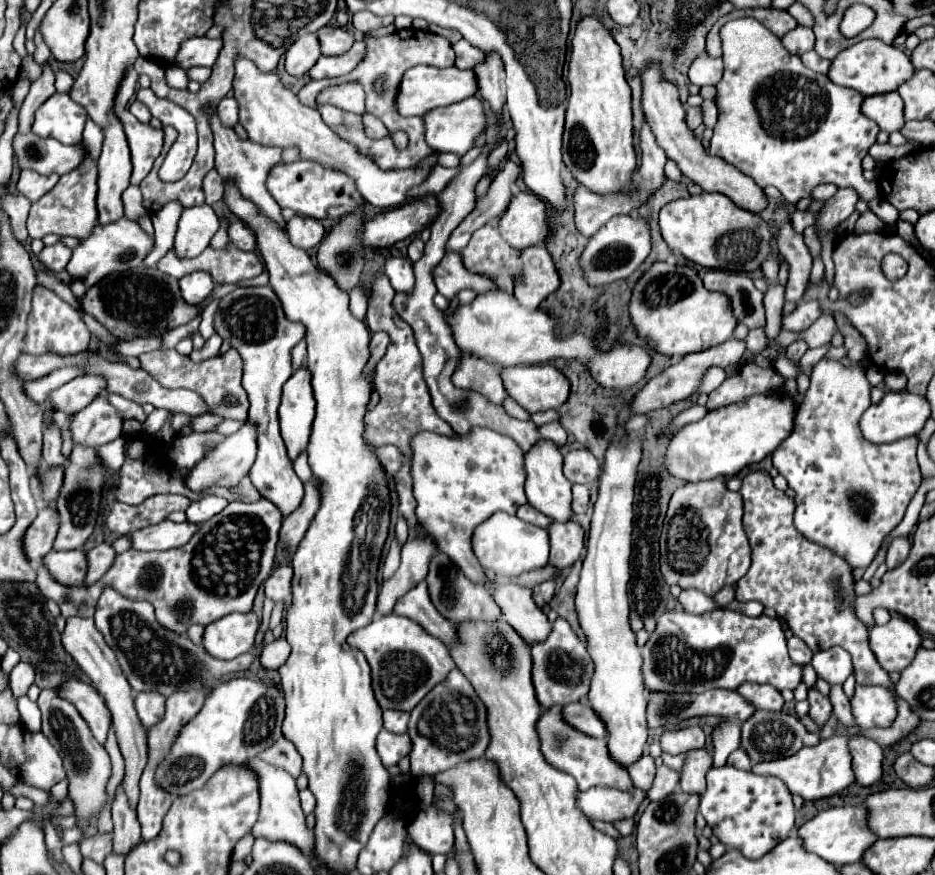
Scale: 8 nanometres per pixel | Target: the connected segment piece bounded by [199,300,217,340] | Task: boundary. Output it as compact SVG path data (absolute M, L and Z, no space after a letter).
M213 300L207 308L205 308L205 312L203 312L203 316L201 316L201 326L199 326L199 334L201 334L201 338L203 340L207 340L211 334L213 334L213 326L211 326L211 318L213 318L213 314L215 314L215 308L217 308L217 300Z

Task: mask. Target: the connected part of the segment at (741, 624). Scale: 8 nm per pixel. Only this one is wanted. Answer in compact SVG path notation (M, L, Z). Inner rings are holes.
M719 608L701 616L687 612L665 612L657 618L657 628L641 648L643 654L643 676L647 690L659 692L705 692L711 688L737 690L743 682L769 684L777 690L795 690L803 682L803 666L795 664L787 654L787 638L781 622L765 614L749 618L729 608Z

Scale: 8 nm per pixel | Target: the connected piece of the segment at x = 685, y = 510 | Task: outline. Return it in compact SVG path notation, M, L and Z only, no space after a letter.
M723 476L713 478L713 480L703 480L703 482L687 482L679 486L671 496L669 510L663 524L661 542L659 542L661 544L661 572L663 572L665 582L669 586L677 584L683 590L695 588L707 596L717 594L723 586L737 584L737 580L745 576L751 566L751 548L743 532L741 516L743 516L741 494L727 490Z

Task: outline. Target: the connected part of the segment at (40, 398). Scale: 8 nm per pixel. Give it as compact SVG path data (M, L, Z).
M61 368L61 370L55 370L53 374L45 376L45 378L39 378L39 380L33 380L33 382L25 382L25 390L27 390L27 396L37 402L37 404L43 404L45 406L45 400L47 400L47 394L59 386L63 386L65 382L69 382L71 378L77 378L81 374L81 370L77 368Z

